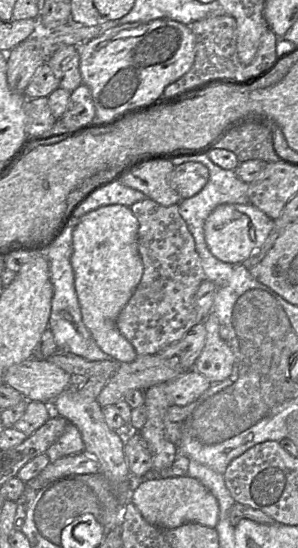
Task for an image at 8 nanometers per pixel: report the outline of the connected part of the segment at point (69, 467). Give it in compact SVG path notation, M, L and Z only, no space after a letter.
M85 451L61 457L49 464L34 478L26 482L27 489L41 490L51 481L72 474L98 474L98 461Z

